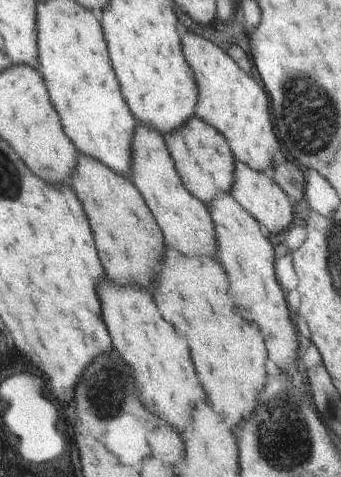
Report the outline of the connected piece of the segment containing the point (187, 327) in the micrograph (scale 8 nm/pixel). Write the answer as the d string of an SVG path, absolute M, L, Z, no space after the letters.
M169 248L165 254L167 264L159 266L163 268L163 272L159 272L159 286L151 288L155 290L155 302L159 302L163 318L191 342L199 378L203 378L203 386L207 386L207 400L215 406L215 414L221 412L223 422L233 428L255 408L257 394L267 382L265 338L255 324L245 322L237 314L227 296L227 274L217 262L211 258L189 258Z

